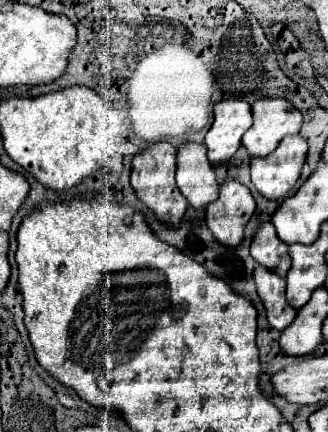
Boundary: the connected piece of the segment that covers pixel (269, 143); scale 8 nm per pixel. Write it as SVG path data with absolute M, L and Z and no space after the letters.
M262 98L252 104L254 124L242 136L242 144L252 156L268 156L286 134L298 134L302 114L284 98Z

